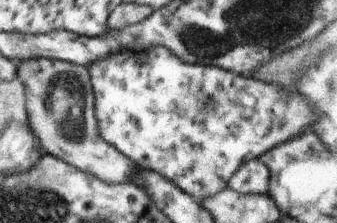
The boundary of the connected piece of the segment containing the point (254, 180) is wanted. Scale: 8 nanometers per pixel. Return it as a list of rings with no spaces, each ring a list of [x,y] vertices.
[[[254,159],[242,165],[229,180],[232,190],[240,194],[268,194],[269,168],[260,159]]]

